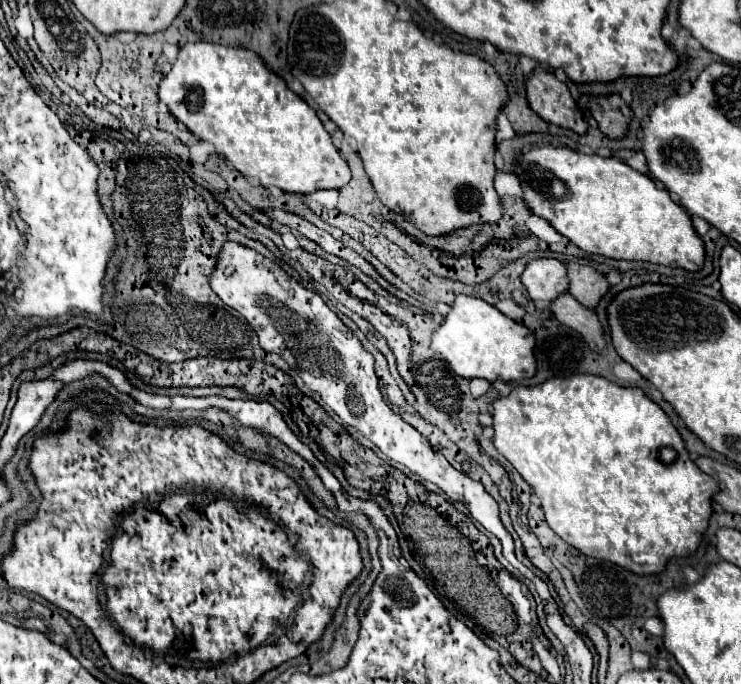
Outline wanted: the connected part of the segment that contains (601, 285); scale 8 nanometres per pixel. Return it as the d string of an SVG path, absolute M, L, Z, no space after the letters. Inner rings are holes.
M566 263L568 267L568 279L570 279L570 295L580 301L588 309L596 309L598 301L608 293L610 283L602 273L598 273L592 267L578 265L578 263Z

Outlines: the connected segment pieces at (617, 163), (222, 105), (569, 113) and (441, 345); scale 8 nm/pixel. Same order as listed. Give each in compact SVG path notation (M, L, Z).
M544 145L522 155L516 175L524 187L524 201L530 211L546 219L586 253L650 261L686 271L704 267L704 241L696 235L690 215L652 177L634 171L616 157L604 159L600 155L582 155L568 147Z
M206 41L186 43L172 63L170 73L160 81L158 95L160 101L168 105L170 113L194 135L210 141L244 177L256 177L264 187L274 185L282 191L308 195L318 189L340 189L350 181L348 163L340 157L316 111L250 49L224 47Z
M538 65L536 71L526 79L526 93L532 111L538 113L538 117L542 117L546 123L572 129L578 135L588 131L590 115L576 105L568 87L558 81L554 73Z
M466 295L456 297L452 311L446 315L444 323L432 337L432 349L448 359L456 375L466 379L482 377L492 383L496 379L520 381L534 377L536 375L534 343L536 343L534 333L528 327L506 317L486 301Z

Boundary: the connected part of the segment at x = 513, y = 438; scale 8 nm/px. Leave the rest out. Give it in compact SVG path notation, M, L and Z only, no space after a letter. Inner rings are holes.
M570 375L570 377L554 377L548 379L542 385L536 387L516 387L510 395L500 397L492 403L494 407L494 445L496 449L514 465L514 469L524 477L524 481L532 487L534 495L538 495L540 499L540 507L544 511L544 517L548 521L548 525L572 547L576 547L580 553L600 559L600 561L610 561L634 575L656 575L662 573L666 563L670 561L670 557L690 557L692 553L696 553L698 545L702 543L702 535L708 529L708 521L714 513L712 509L712 497L714 493L720 491L718 483L706 475L704 471L700 471L696 467L696 463L690 459L686 447L684 447L684 439L680 437L678 429L672 425L672 421L668 419L668 415L646 397L646 393L640 387L622 387L616 385L604 377L598 375ZM662 447L672 447L676 449L678 457L672 463L662 463L660 461L660 449Z

